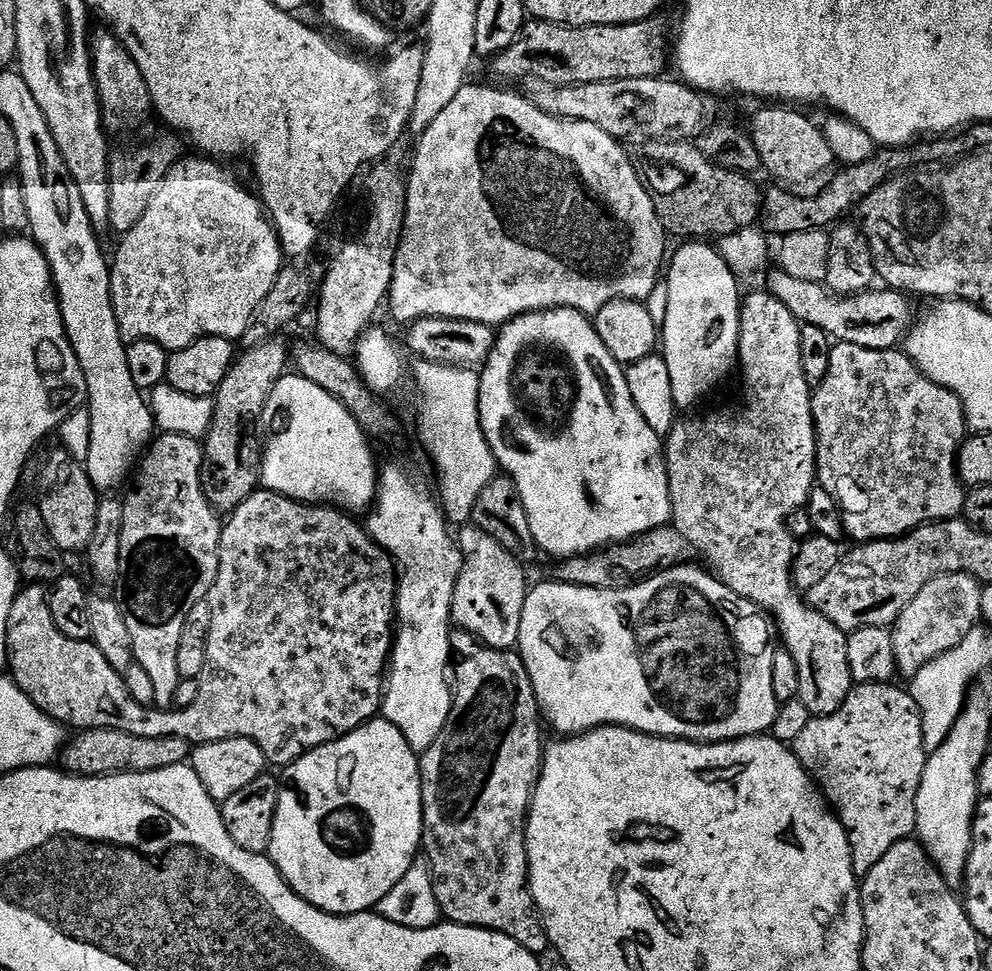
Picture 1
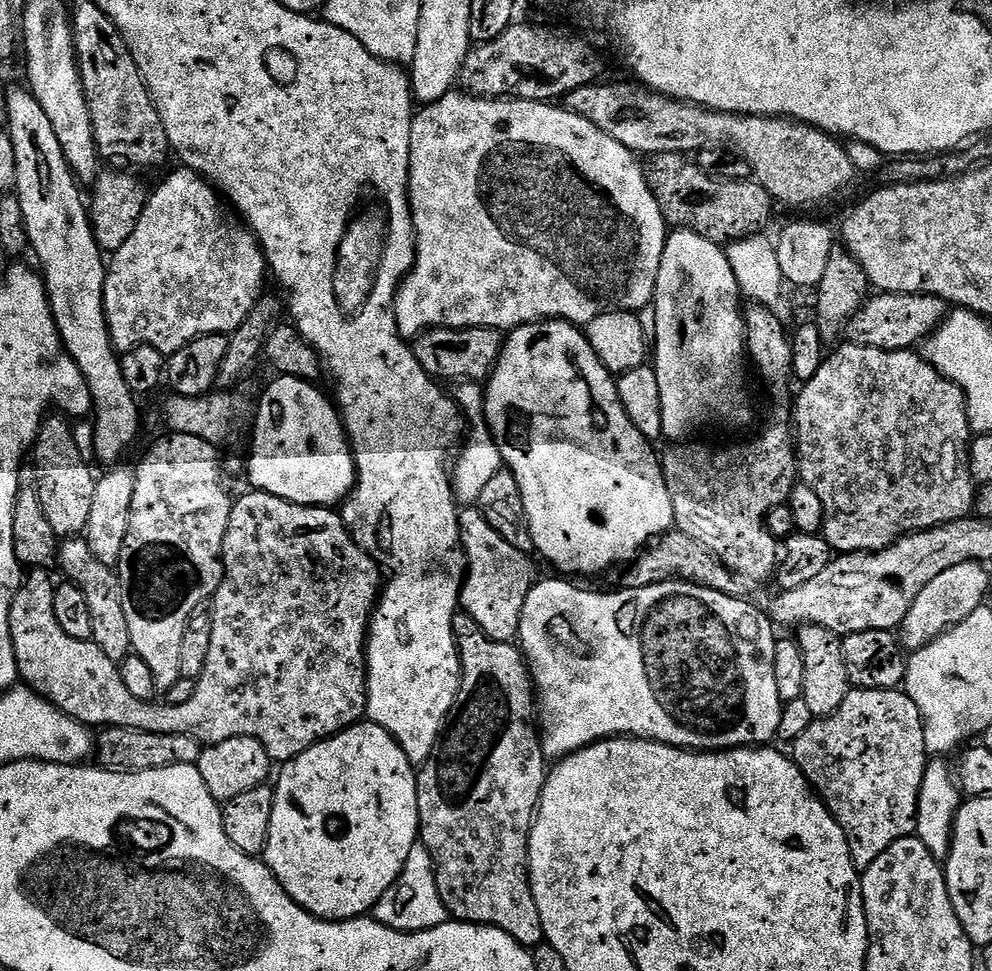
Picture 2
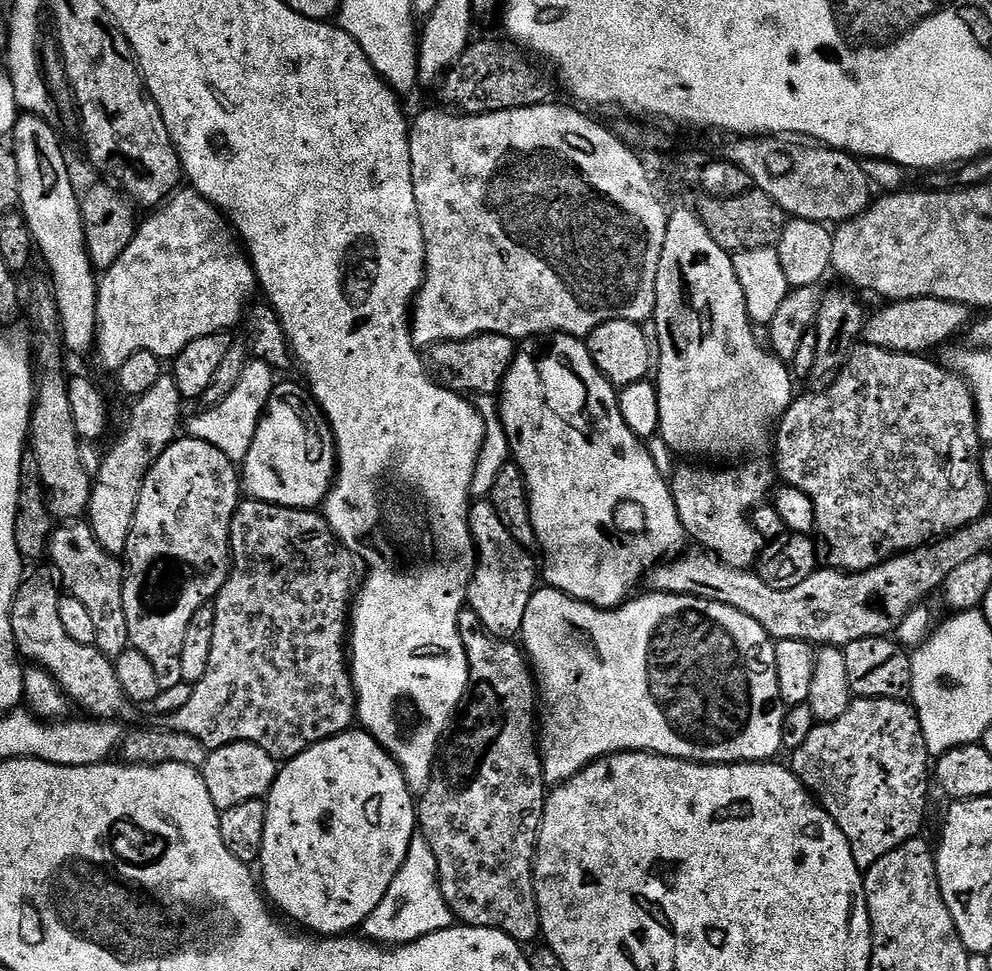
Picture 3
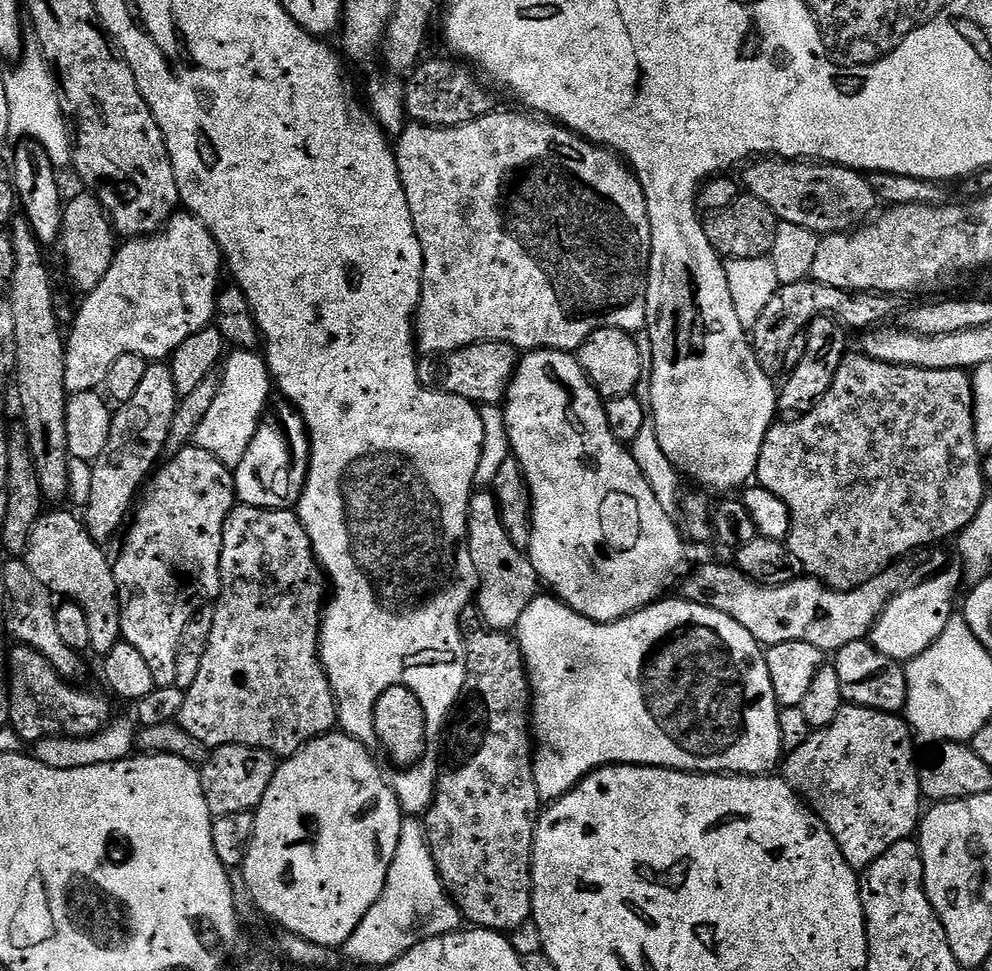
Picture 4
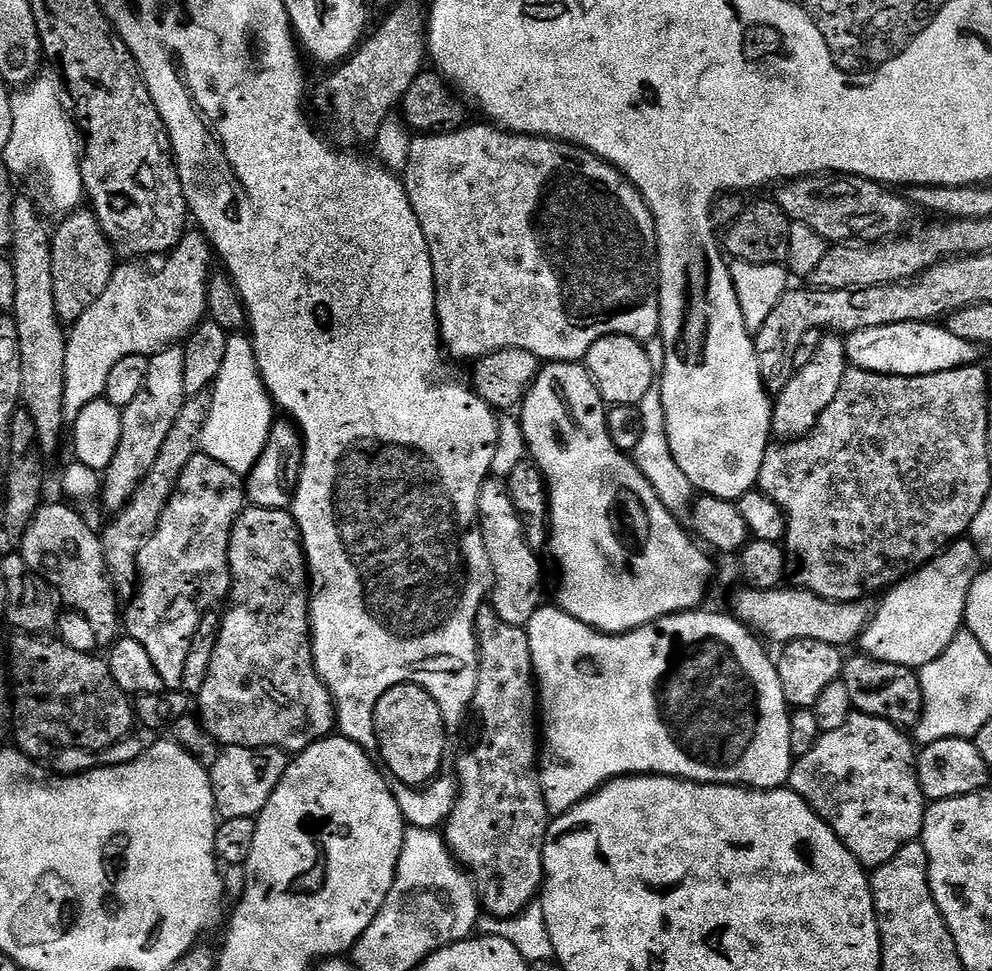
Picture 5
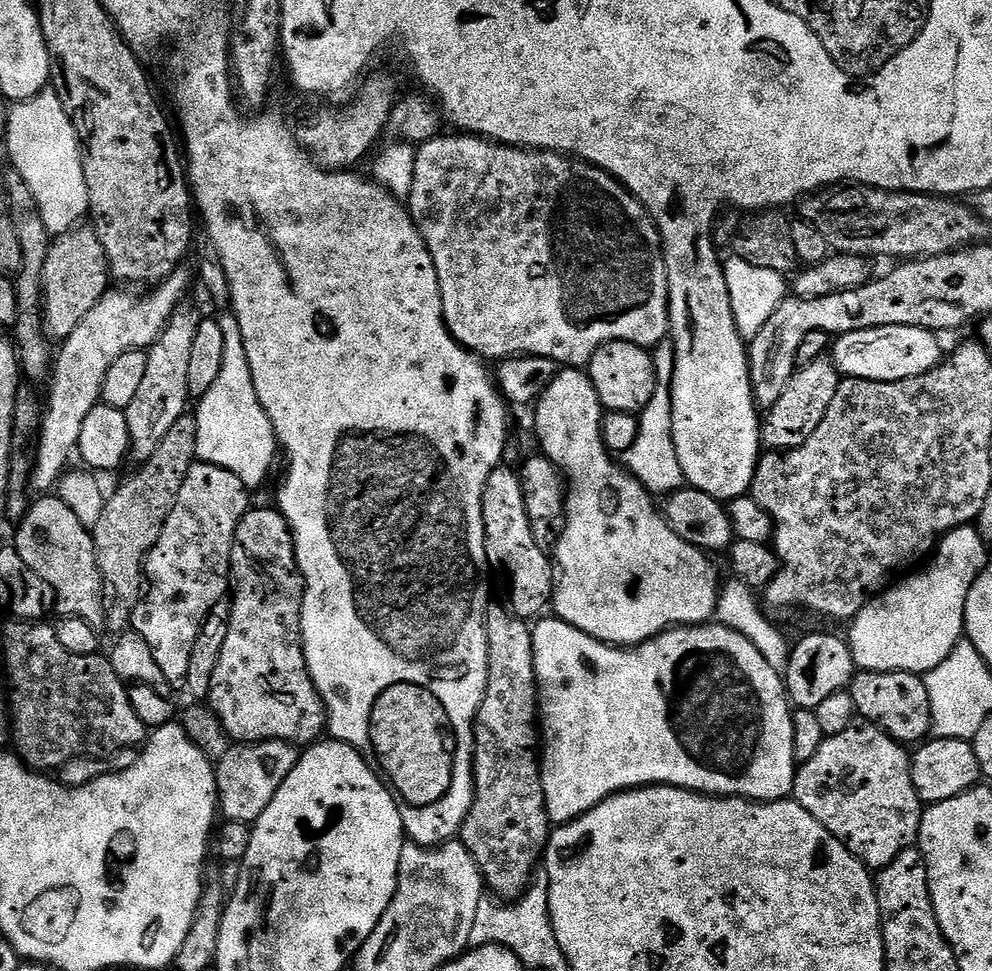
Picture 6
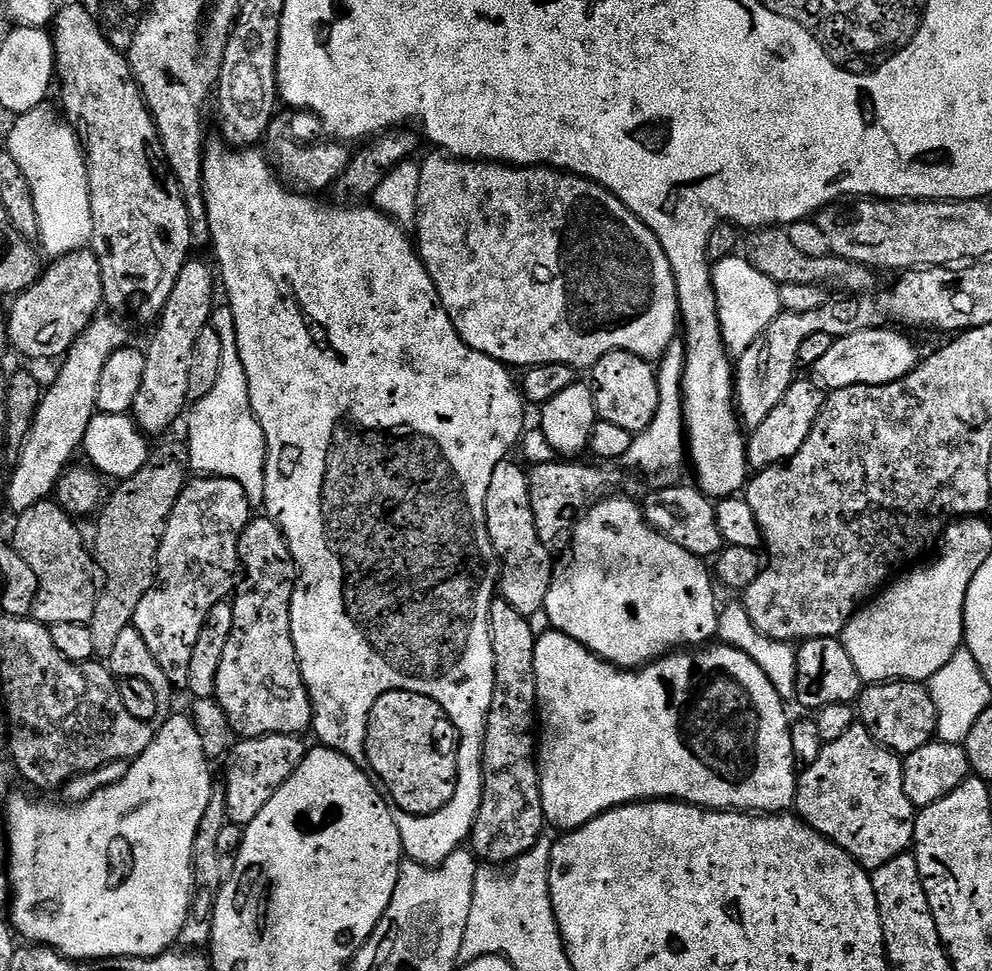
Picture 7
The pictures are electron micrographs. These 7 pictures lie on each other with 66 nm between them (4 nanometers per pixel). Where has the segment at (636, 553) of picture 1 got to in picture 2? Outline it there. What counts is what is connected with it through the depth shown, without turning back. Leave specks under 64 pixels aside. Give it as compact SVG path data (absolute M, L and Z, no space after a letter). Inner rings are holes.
M679 530L665 532L655 542L649 543L648 547L623 569L623 572L625 589L645 588L671 580L685 580L691 584L706 586L710 590L718 590L727 596L740 596L742 592L741 577L731 572L713 552L706 550L702 542L694 542L694 538Z

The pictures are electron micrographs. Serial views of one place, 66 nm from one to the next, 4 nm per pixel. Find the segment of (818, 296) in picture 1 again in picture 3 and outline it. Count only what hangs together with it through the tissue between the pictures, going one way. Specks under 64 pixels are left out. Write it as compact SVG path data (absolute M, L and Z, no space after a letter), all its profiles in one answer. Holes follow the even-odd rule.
M919 296L909 300L894 300L883 305L876 313L869 315L864 322L862 340L864 344L873 344L876 348L885 348L888 352L906 352L909 354L928 354L931 348L944 344L947 340L967 329L970 324L970 309L966 304L950 302L942 298Z

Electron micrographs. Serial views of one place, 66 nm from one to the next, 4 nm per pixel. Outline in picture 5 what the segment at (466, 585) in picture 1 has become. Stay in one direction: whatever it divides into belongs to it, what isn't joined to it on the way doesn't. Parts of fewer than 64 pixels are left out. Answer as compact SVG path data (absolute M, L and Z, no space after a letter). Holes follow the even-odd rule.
M503 479L485 480L478 494L478 536L482 541L486 560L488 556L492 572L496 575L496 593L493 596L491 593L490 600L497 616L508 624L527 625L529 618L541 607L540 587L544 584L544 576L540 573L537 549L531 548L524 536L520 516Z

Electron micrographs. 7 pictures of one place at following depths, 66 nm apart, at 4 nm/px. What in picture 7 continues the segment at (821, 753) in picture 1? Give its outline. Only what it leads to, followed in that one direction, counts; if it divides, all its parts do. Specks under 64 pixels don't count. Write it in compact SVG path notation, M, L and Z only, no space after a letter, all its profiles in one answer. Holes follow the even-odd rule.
M857 722L842 738L827 741L818 762L799 773L795 811L805 824L849 852L862 867L881 868L890 858L909 851L916 838L917 813L906 798L903 773L903 759L883 748Z

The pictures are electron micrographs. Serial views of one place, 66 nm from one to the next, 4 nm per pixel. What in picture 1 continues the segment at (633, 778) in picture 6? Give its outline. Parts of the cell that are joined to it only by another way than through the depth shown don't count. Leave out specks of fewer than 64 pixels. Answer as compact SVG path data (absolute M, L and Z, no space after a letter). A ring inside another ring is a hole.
M689 562L686 564L676 564L673 568L662 568L659 572L654 572L650 576L645 576L643 580L632 584L628 588L583 588L582 586L574 586L573 584L562 584L559 582L551 582L552 584L540 584L529 591L524 609L522 610L522 626L520 627L520 642L518 651L520 657L524 659L526 670L530 674L530 682L534 686L534 694L536 701L540 707L541 717L553 728L554 731L560 732L565 737L583 734L591 730L591 728L600 728L604 724L617 724L623 728L633 728L635 732L645 732L651 736L670 736L673 740L692 740L695 744L721 744L727 740L737 740L738 738L746 738L747 736L758 736L761 734L771 733L772 723L776 717L776 709L778 701L774 694L774 677L773 663L774 654L776 653L777 645L772 644L772 636L774 640L774 628L770 623L769 617L765 615L761 608L754 602L750 602L746 598L742 598L738 594L734 594L723 582L720 577L713 574L711 571L703 572L700 568L695 568L695 563Z

